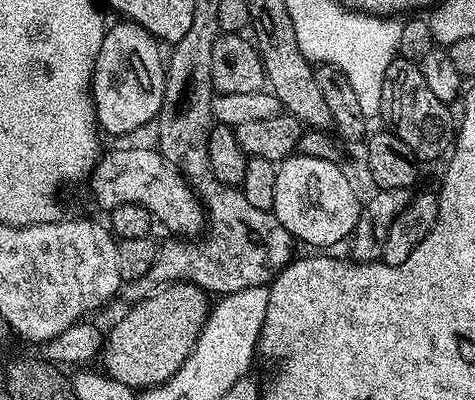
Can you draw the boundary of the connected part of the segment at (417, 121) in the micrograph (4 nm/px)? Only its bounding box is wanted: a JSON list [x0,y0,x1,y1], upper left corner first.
[381,56,457,163]

